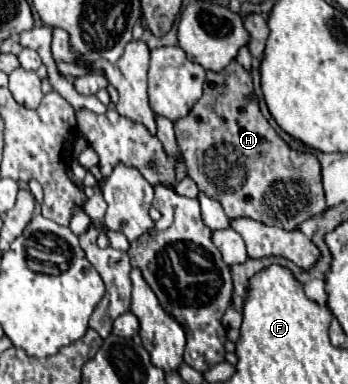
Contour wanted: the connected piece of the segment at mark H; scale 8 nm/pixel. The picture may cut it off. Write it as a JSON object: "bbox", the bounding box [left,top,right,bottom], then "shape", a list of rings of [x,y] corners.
{"bbox":[174,60,326,230],"shape":[[[232,60],[220,72],[208,72],[202,98],[184,118],[174,120],[174,132],[188,168],[188,176],[200,186],[206,196],[222,204],[228,218],[248,216],[270,226],[294,230],[306,218],[314,218],[326,210],[318,158],[310,152],[292,150],[276,134],[276,130],[260,112],[258,98],[254,96],[252,76],[236,60]]]}

